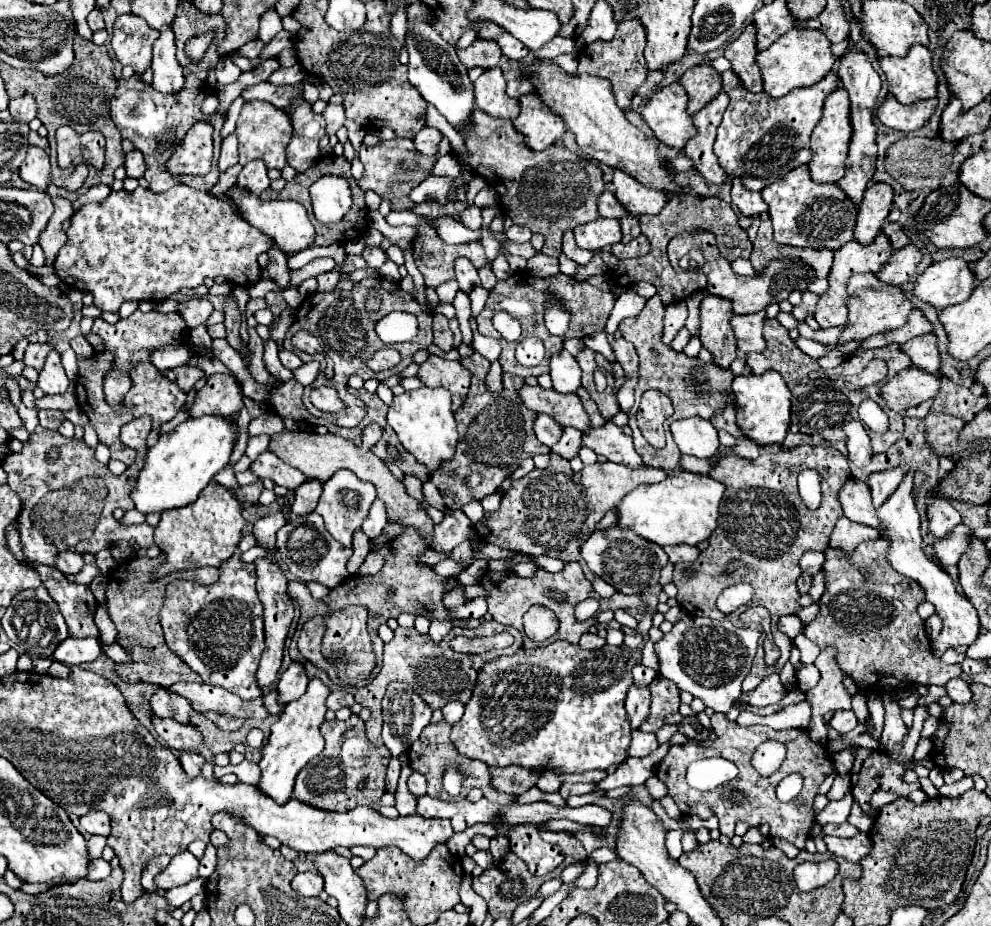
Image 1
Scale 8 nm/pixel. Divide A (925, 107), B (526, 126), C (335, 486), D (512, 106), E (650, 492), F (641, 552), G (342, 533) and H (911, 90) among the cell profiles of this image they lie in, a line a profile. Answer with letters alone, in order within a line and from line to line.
A
B
C G
D
E
F
H

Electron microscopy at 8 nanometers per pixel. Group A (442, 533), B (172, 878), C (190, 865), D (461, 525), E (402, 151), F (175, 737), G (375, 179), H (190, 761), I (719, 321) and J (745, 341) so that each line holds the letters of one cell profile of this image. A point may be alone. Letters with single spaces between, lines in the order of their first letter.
A D
B C
E G
F
H
I
J

